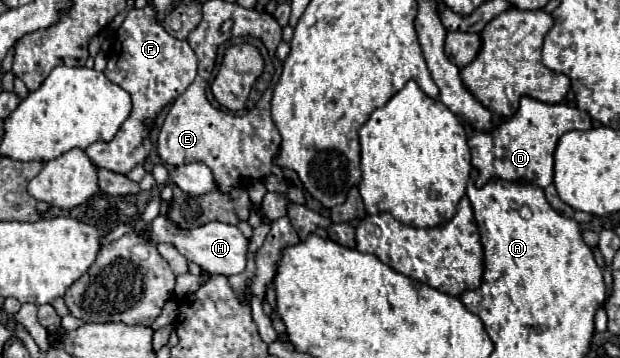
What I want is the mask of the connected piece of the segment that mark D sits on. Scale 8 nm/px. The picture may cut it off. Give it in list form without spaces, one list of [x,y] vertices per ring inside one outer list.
[[[523,96],[517,112],[511,118],[503,118],[491,132],[481,132],[467,124],[465,128],[471,148],[471,166],[477,172],[477,188],[493,178],[547,188],[553,182],[553,152],[557,140],[569,130],[589,130],[591,118],[587,112],[567,104],[545,104]]]

